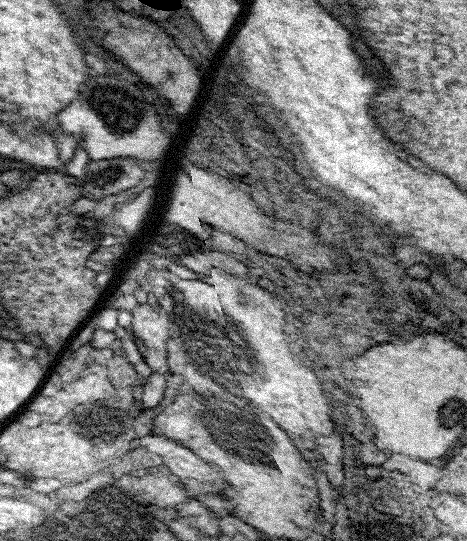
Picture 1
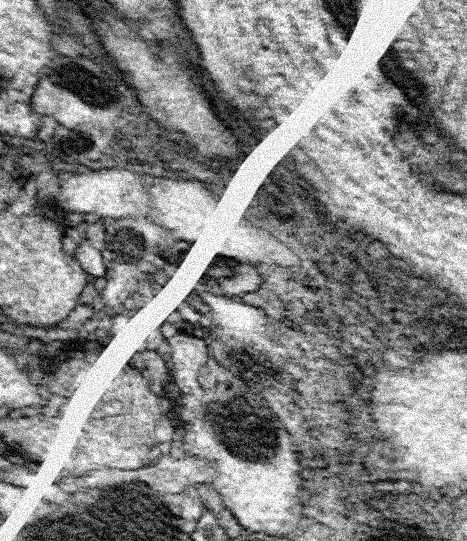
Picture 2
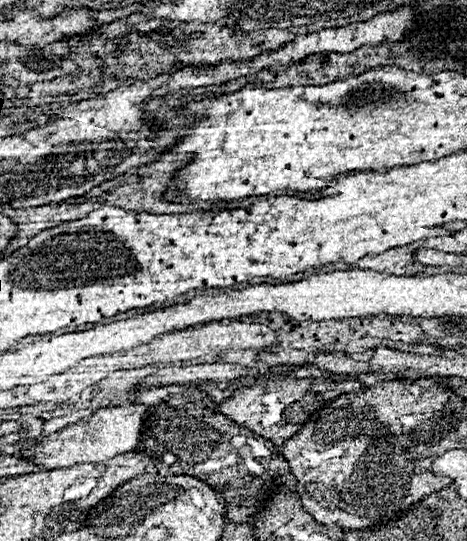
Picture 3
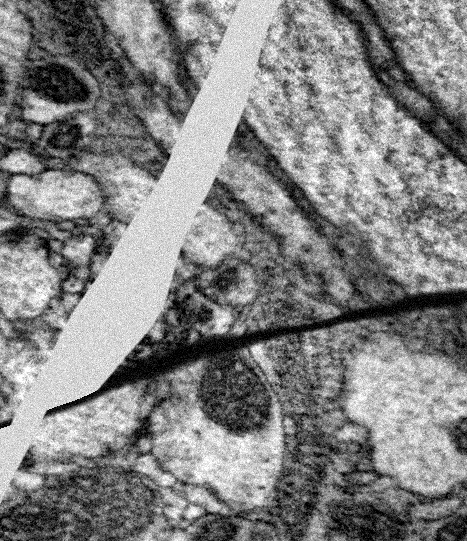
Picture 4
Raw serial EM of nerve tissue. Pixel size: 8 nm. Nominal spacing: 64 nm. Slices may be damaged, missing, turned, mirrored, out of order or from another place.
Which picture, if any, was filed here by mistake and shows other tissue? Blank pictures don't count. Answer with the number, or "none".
3

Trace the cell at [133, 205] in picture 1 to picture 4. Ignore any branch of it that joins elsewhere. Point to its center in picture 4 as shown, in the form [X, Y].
[55, 196]

